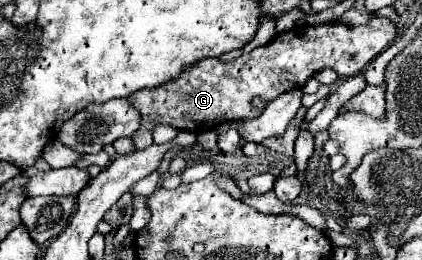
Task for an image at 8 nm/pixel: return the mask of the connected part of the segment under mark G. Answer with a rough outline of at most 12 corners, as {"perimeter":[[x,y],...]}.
{"perimeter":[[395,22],[305,26],[231,62],[199,60],[127,98],[137,148],[157,124],[201,134],[255,118],[331,68],[355,76]]}

